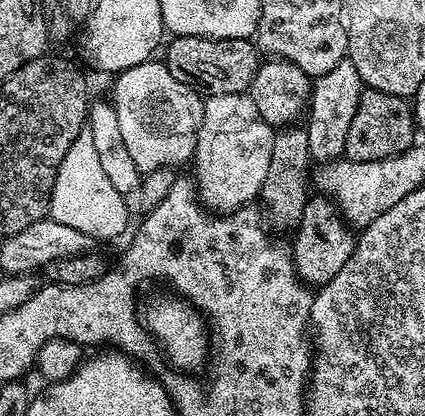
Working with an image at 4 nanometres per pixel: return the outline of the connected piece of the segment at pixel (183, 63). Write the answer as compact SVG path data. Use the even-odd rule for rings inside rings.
M172 36L167 44L166 63L170 74L174 74L182 86L190 86L204 98L247 93L254 82L256 69L262 63L251 39L212 40L208 36Z

